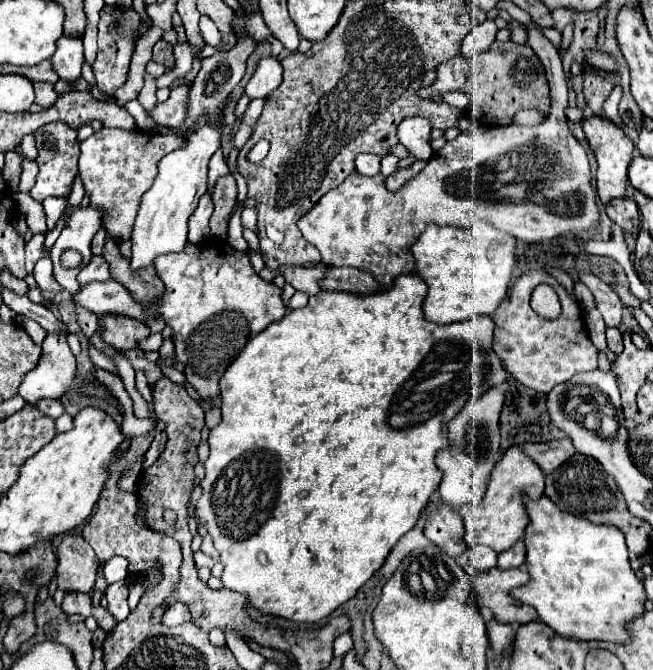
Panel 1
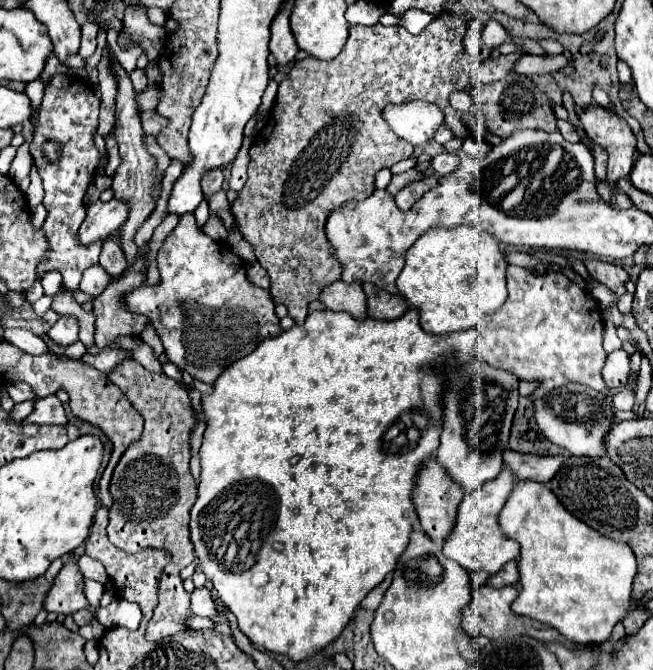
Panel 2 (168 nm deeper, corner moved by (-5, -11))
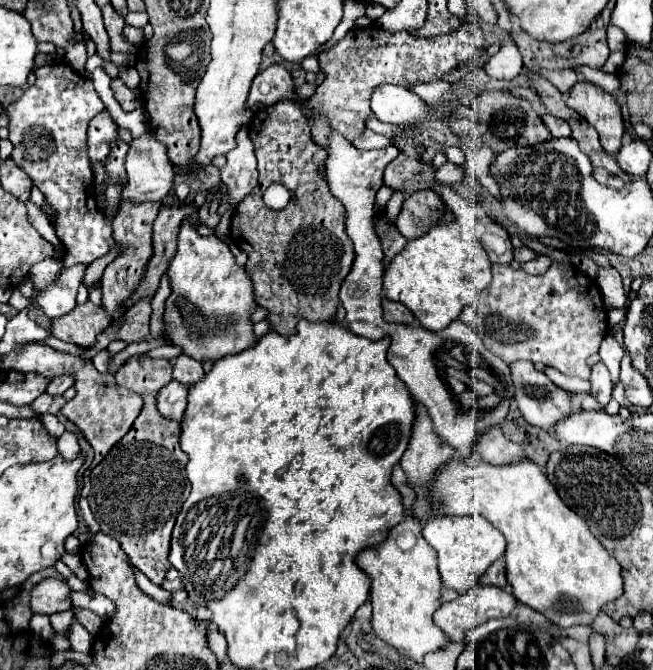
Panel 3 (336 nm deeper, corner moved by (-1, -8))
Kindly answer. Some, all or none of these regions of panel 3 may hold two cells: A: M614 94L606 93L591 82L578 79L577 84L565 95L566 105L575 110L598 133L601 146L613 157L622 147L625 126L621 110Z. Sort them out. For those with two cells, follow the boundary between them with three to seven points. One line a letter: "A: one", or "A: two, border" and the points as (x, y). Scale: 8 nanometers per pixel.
A: one

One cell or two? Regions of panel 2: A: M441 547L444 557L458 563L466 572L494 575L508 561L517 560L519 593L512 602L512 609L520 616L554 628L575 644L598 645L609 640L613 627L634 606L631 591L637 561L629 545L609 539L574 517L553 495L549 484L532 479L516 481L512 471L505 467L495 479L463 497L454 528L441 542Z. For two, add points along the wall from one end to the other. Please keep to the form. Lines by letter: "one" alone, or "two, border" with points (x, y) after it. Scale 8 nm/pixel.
A: two, border (516, 481), (497, 514), (497, 522), (501, 530), (518, 543), (517, 559)

